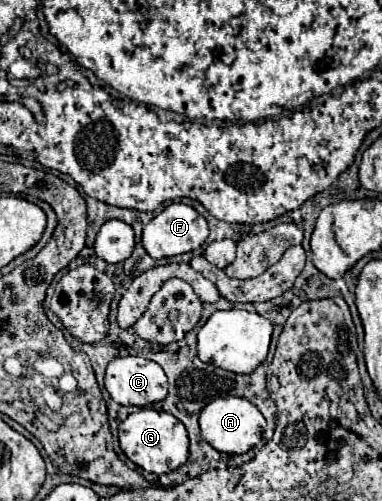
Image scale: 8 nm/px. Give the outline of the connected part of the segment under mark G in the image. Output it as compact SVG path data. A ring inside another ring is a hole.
M144 407L144 409L128 415L128 419L124 419L120 423L118 439L120 439L120 447L126 453L126 457L148 473L162 475L162 473L178 469L180 465L184 465L188 461L186 427L174 415L170 415L166 411L156 411L156 409Z

